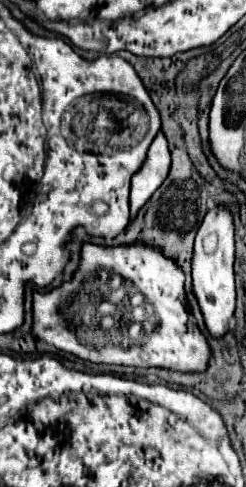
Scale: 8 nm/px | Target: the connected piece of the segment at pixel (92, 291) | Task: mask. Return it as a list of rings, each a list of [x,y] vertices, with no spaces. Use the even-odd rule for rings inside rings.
[[[92,243],[84,245],[80,269],[74,273],[72,281],[50,293],[34,293],[32,335],[94,363],[204,371],[210,359],[208,343],[186,305],[184,273],[174,261],[166,259],[160,249],[152,249],[144,243],[110,249]],[[62,311],[66,311],[66,319]]]

